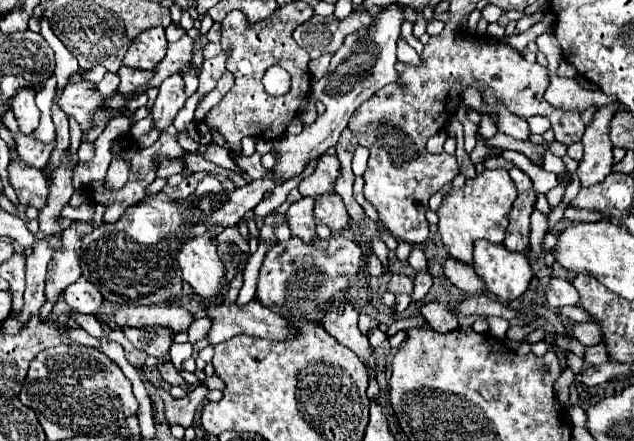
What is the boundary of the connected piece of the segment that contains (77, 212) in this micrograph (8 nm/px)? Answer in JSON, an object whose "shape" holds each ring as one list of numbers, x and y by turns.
{"shape":[[84,202,84,204,82,204,82,206,78,206,78,208,64,206,64,210,62,210,62,216,64,216,64,218,70,218,70,220,92,222,92,216,94,216,94,204,90,204,90,202]]}

